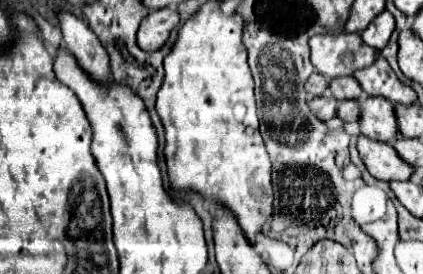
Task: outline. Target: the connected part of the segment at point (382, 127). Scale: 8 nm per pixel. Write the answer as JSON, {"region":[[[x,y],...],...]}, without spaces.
{"region":[[[368,96],[364,102],[360,102],[360,134],[388,142],[390,138],[398,138],[396,132],[396,116],[394,116],[394,104],[380,96]]]}

